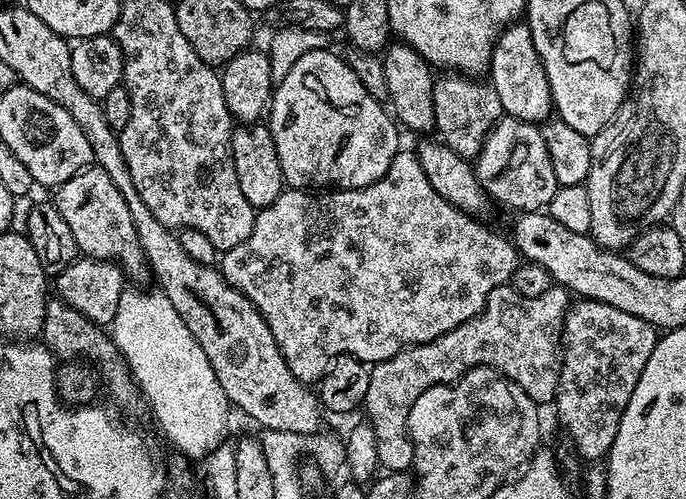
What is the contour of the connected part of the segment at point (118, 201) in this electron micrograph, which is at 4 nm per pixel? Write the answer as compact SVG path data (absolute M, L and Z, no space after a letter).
M89 166L55 189L54 196L58 214L62 214L66 226L70 226L70 234L74 234L77 249L85 257L110 260L120 266L125 277L131 279L133 276L140 280L144 275L149 275L150 267L130 218L130 206L126 206L126 198L118 194L118 186L114 186L110 174Z

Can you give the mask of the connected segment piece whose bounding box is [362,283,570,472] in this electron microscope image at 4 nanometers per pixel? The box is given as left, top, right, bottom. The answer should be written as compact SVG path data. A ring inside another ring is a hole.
M511 283L490 290L490 298L484 303L484 309L474 318L462 322L454 330L434 338L428 344L413 344L403 348L394 358L373 364L370 368L370 390L366 390L363 411L368 411L366 420L372 425L377 436L377 458L388 472L408 472L412 468L414 450L412 439L408 436L408 415L410 406L430 386L459 380L470 368L494 368L500 375L512 380L538 406L551 405L556 394L556 383L560 380L558 367L558 337L564 326L564 315L570 307L570 293L567 288L553 286L546 294L538 298L526 298L512 289Z

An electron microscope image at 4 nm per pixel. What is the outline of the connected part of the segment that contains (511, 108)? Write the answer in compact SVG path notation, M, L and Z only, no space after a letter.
M527 23L512 24L505 28L504 33L496 40L490 65L490 83L492 89L498 94L505 113L513 116L515 120L540 124L553 115L550 82L538 58L538 50L534 50L534 42Z

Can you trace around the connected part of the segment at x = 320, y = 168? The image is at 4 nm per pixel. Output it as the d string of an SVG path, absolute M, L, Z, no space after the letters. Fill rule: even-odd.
M315 48L294 66L286 78L275 81L272 102L266 113L266 123L274 138L274 150L278 150L278 162L282 162L284 183L288 188L301 190L343 190L345 188L365 188L390 170L396 153L401 151L401 133L389 109L376 100L358 82L358 74L348 65L343 55L335 56L328 48Z

